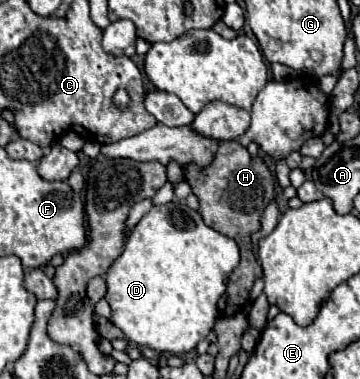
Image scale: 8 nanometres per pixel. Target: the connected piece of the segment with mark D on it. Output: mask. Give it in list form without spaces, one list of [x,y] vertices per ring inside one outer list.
[[[184,201],[154,205],[132,229],[122,255],[106,273],[106,301],[112,307],[112,323],[124,331],[130,341],[156,349],[158,353],[186,353],[198,341],[206,339],[218,319],[218,299],[226,291],[226,280],[238,265],[240,253],[234,239],[214,231],[202,221],[202,215]]]

